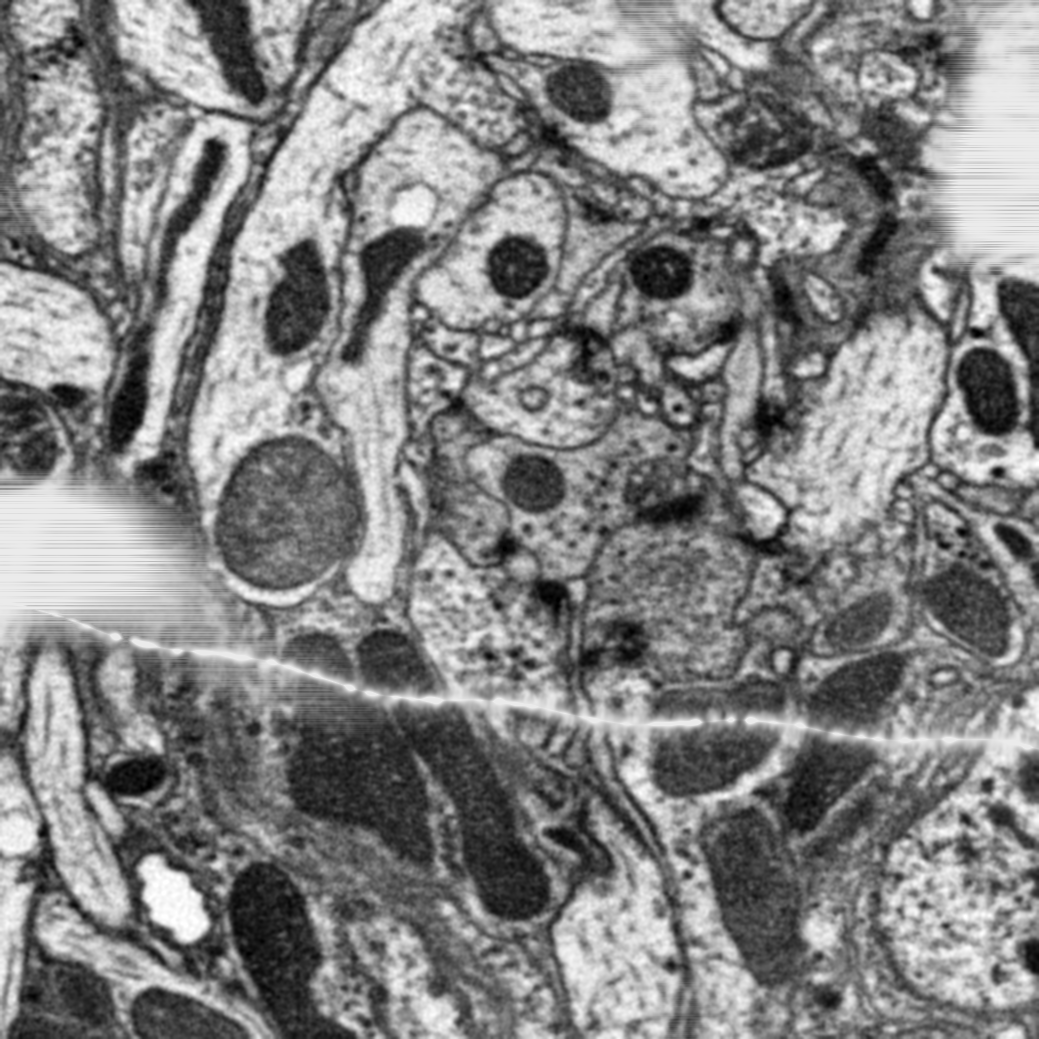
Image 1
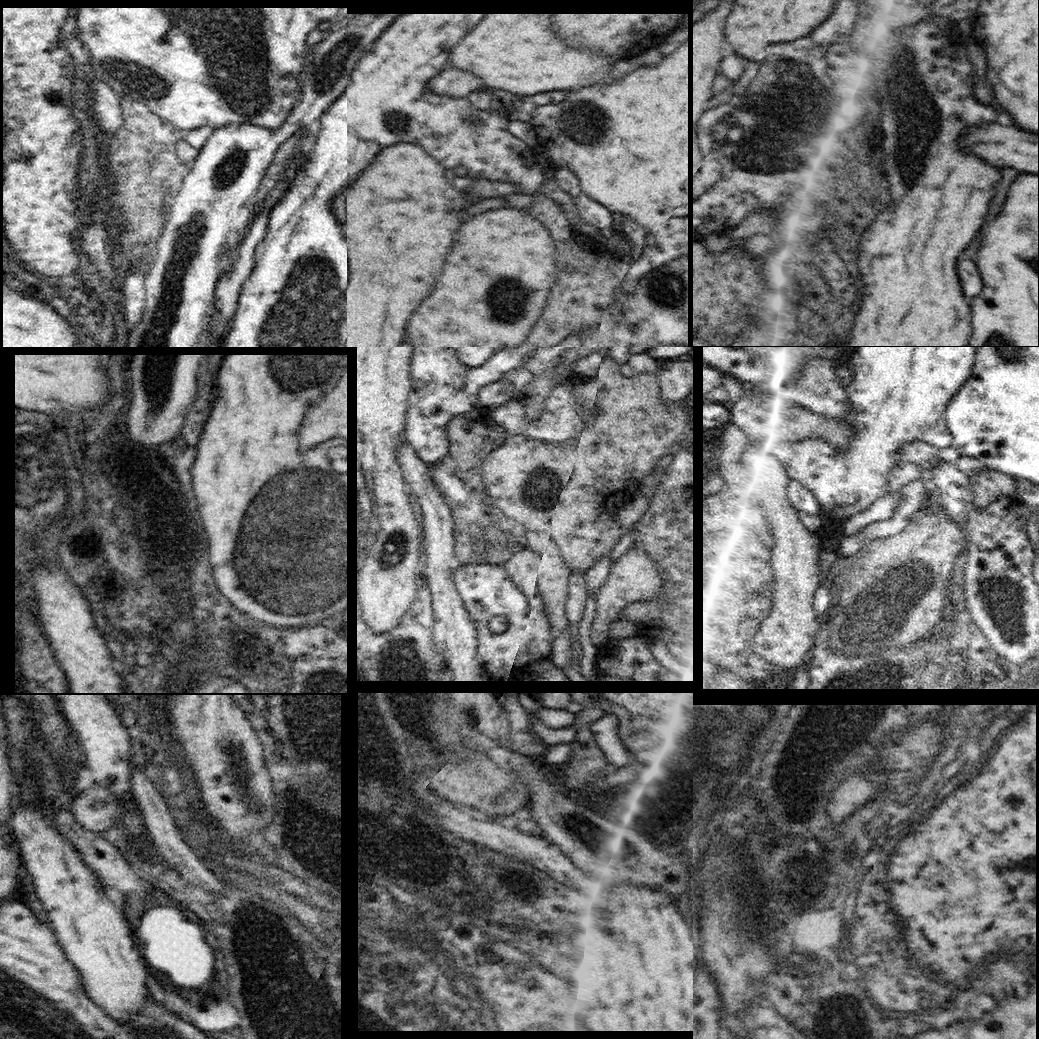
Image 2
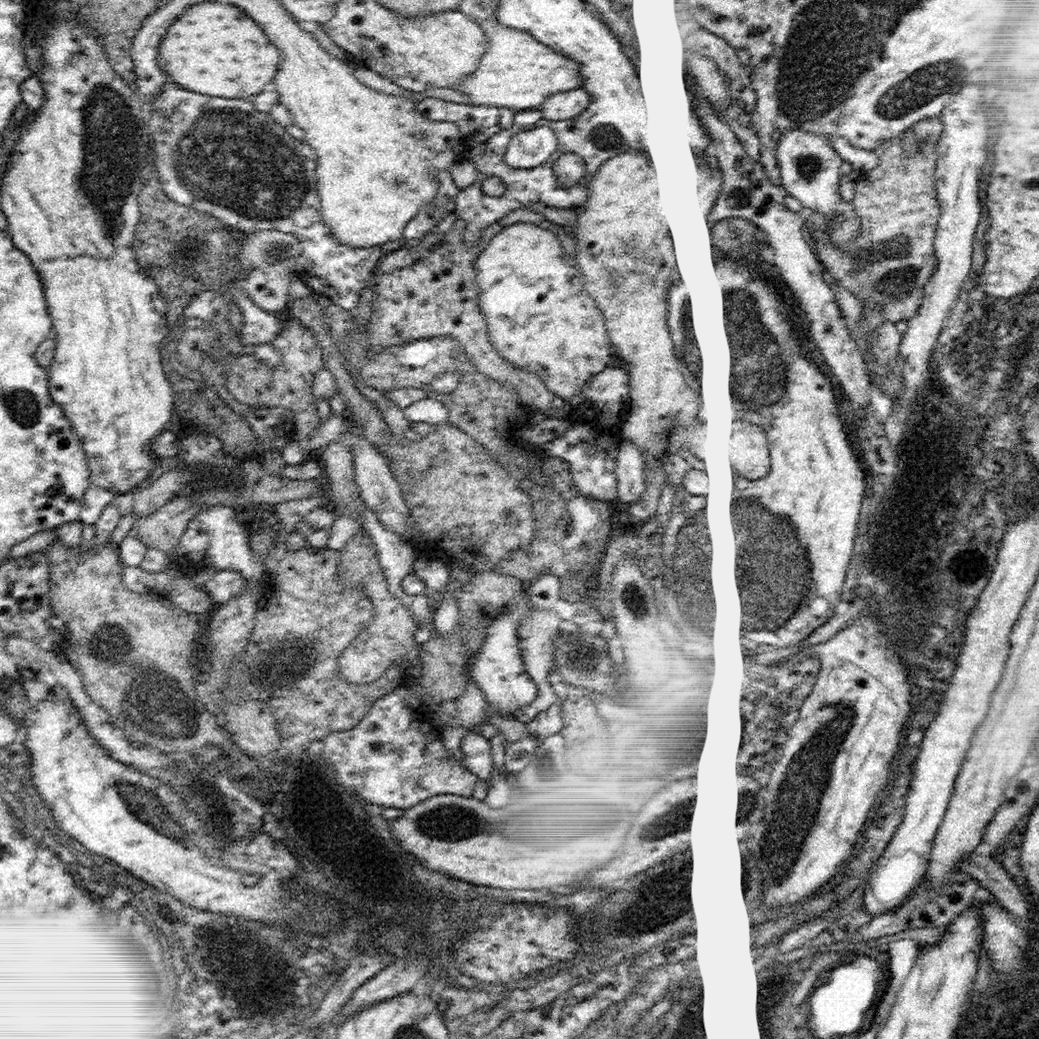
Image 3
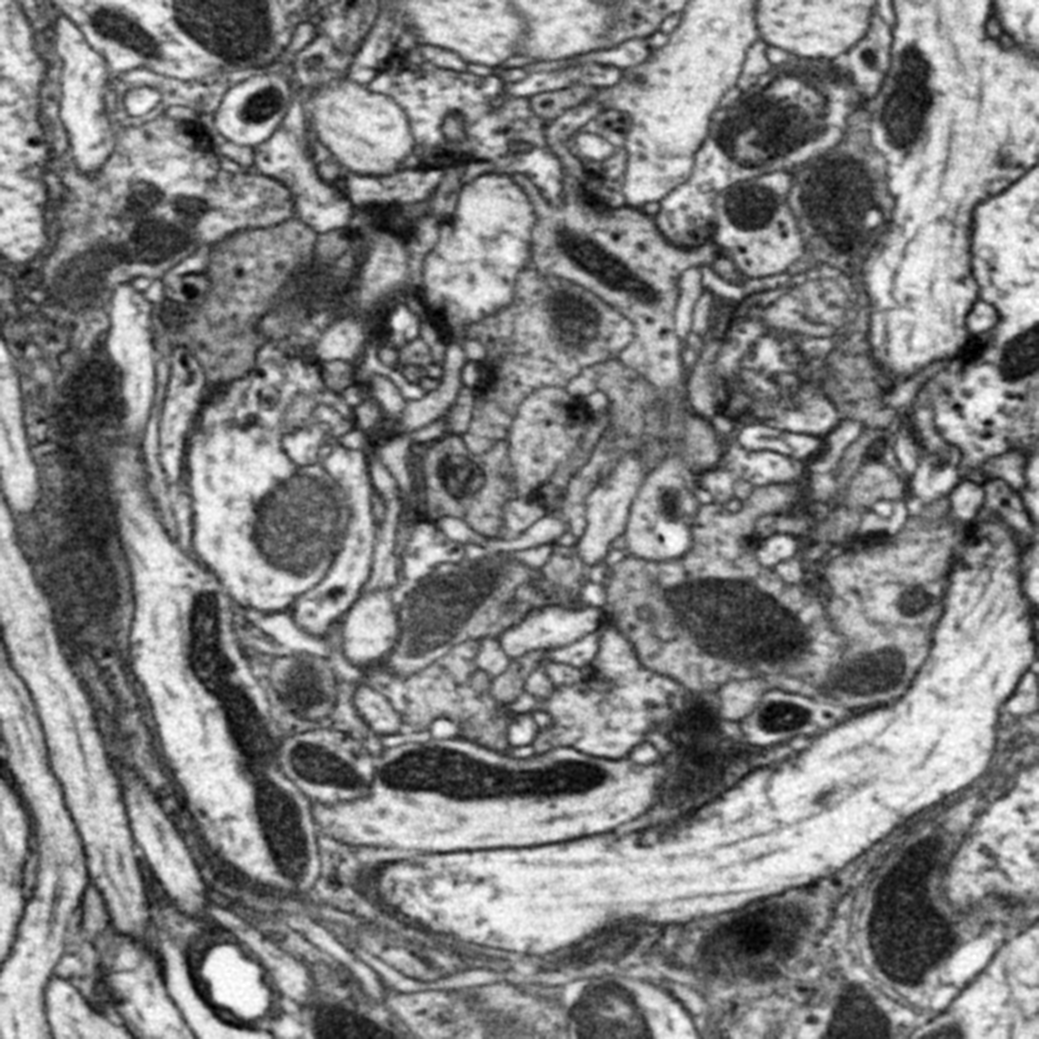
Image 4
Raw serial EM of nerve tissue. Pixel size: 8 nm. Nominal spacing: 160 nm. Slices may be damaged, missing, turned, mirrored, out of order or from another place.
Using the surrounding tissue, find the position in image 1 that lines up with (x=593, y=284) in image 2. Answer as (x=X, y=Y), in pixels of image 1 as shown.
(x=598, y=252)

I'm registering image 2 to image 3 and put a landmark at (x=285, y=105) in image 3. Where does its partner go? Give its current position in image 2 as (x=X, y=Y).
(x=728, y=75)

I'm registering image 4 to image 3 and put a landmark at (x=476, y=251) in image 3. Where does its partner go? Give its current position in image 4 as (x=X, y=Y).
(x=549, y=205)

